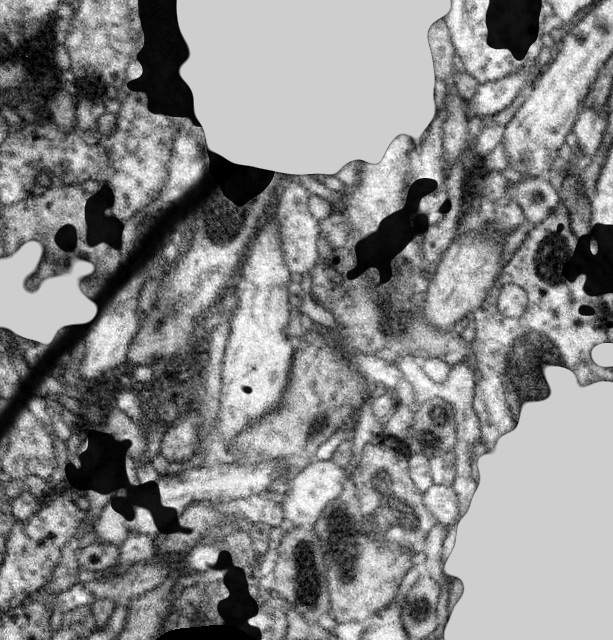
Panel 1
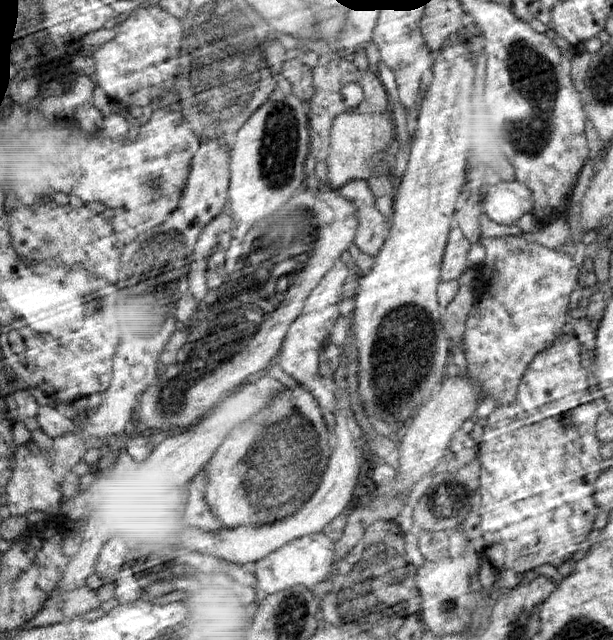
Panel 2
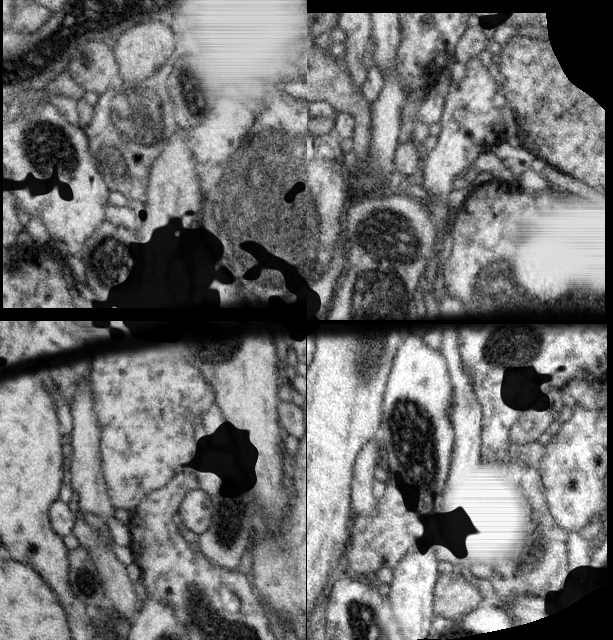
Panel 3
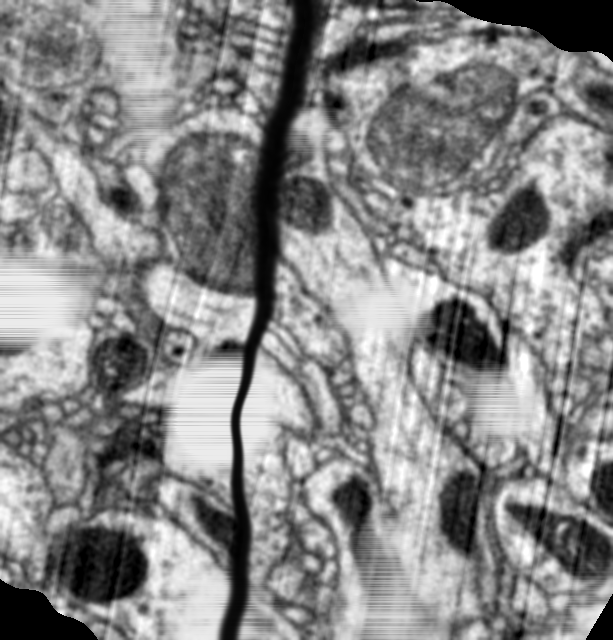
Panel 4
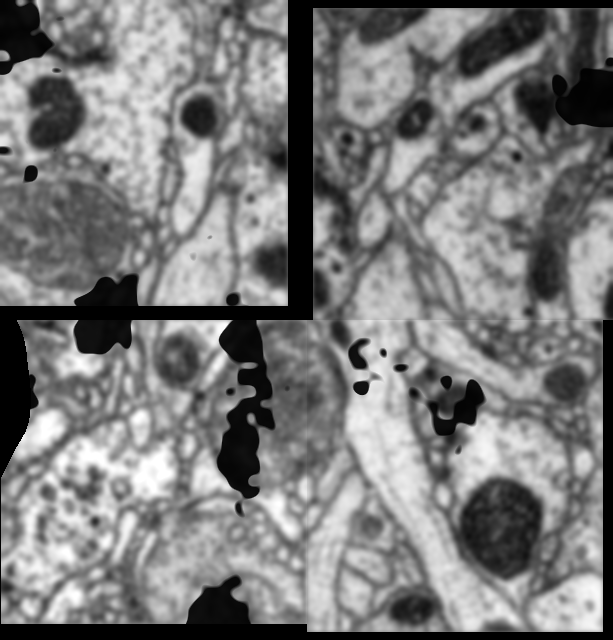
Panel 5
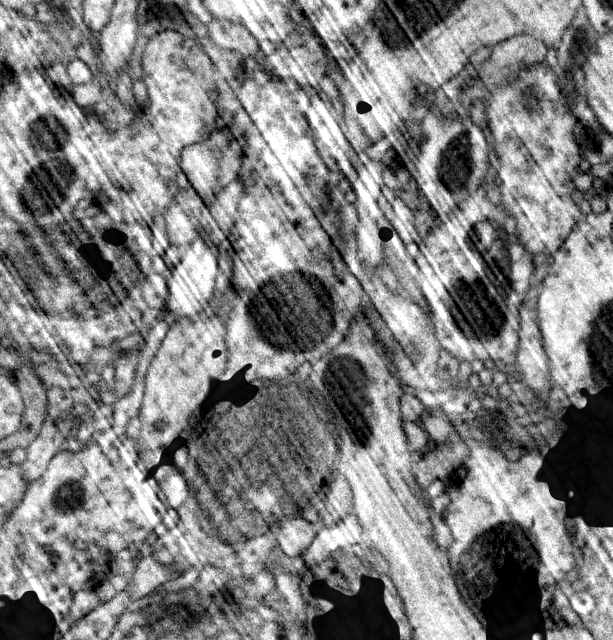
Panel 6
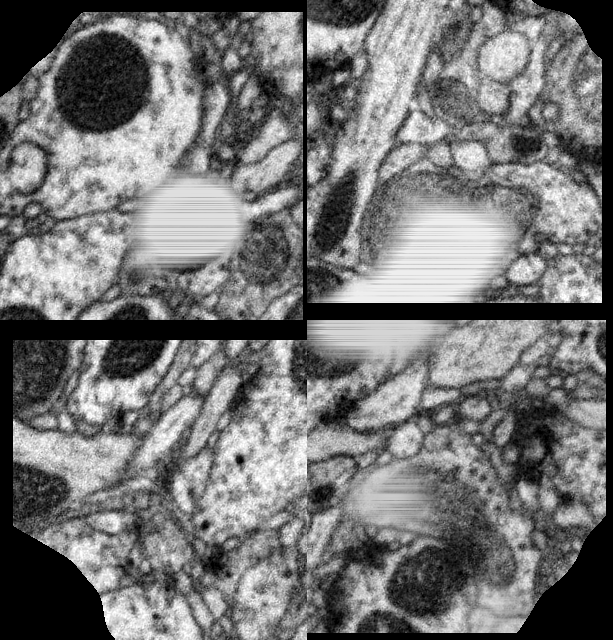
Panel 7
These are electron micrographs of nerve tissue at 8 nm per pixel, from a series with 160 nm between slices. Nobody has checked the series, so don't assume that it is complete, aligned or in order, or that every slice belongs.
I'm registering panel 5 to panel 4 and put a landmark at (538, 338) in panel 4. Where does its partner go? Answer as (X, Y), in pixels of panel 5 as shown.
(174, 38)

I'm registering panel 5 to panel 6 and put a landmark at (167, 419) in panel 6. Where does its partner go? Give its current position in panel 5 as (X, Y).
(175, 373)

